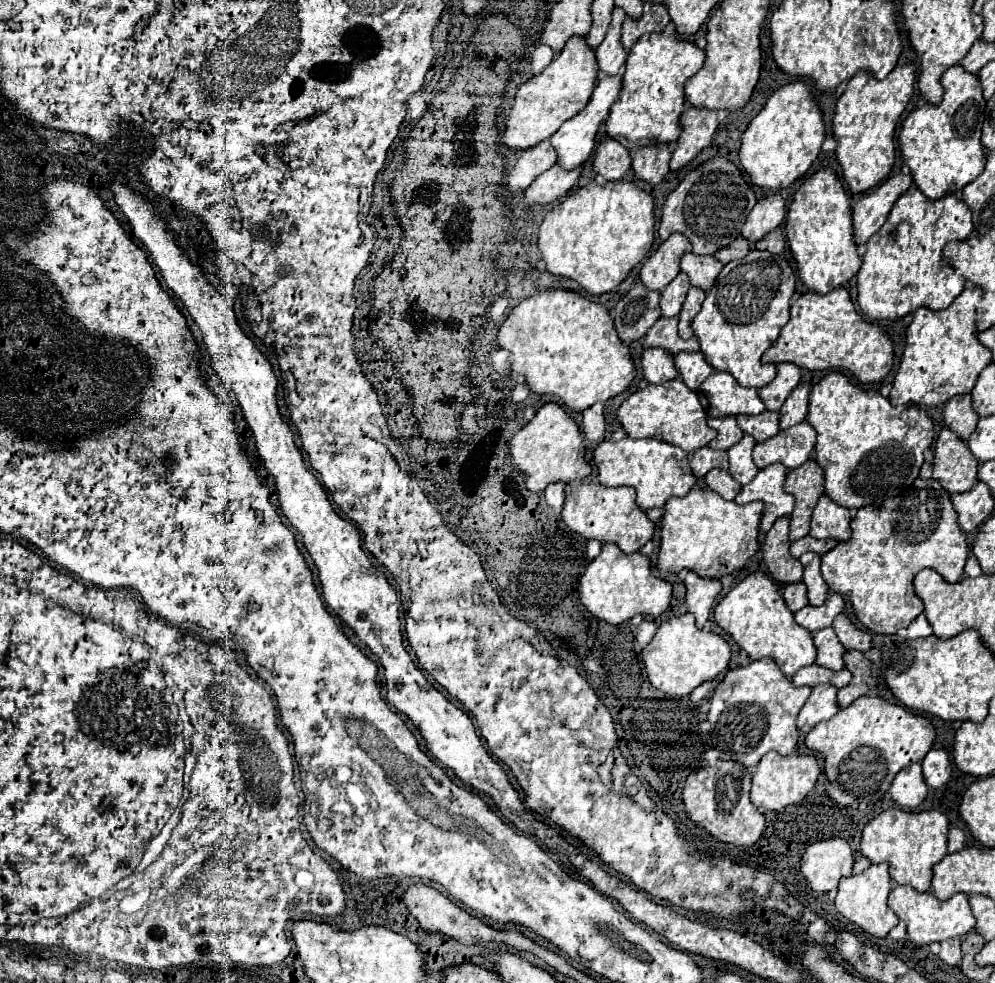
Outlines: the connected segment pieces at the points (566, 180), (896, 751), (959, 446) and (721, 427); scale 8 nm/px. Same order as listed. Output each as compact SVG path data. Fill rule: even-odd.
M556 164L552 168L548 168L546 172L542 172L526 190L526 206L534 206L534 204L550 204L562 196L566 196L570 192L570 188L576 184L578 176L580 176L580 168L574 168L572 172L564 172L564 168L556 168Z
M864 696L840 710L828 722L814 726L804 742L824 760L824 772L832 782L830 798L840 806L854 806L866 802L868 796L876 796L874 802L878 802L878 794L888 792L894 776L902 768L920 762L926 756L934 738L936 730L926 716L914 714L904 706L900 708L900 704L882 696Z
M942 428L934 448L934 474L948 492L966 492L976 484L978 460L968 452L968 444Z
M734 416L708 418L708 426L718 430L718 436L710 442L710 446L718 448L718 450L728 450L730 446L734 446L744 436L744 432L740 432L740 426L736 424Z

